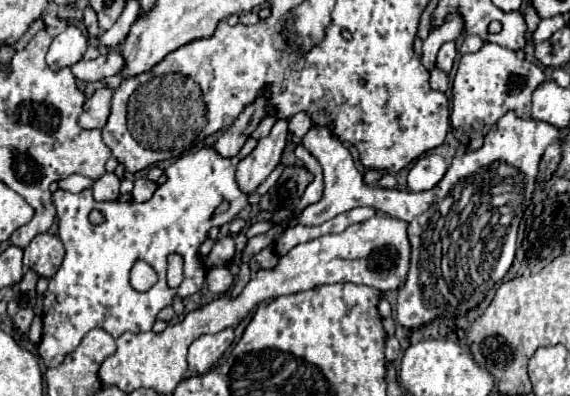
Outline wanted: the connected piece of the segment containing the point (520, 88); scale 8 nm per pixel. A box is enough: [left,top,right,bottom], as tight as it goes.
[450,43,544,151]

